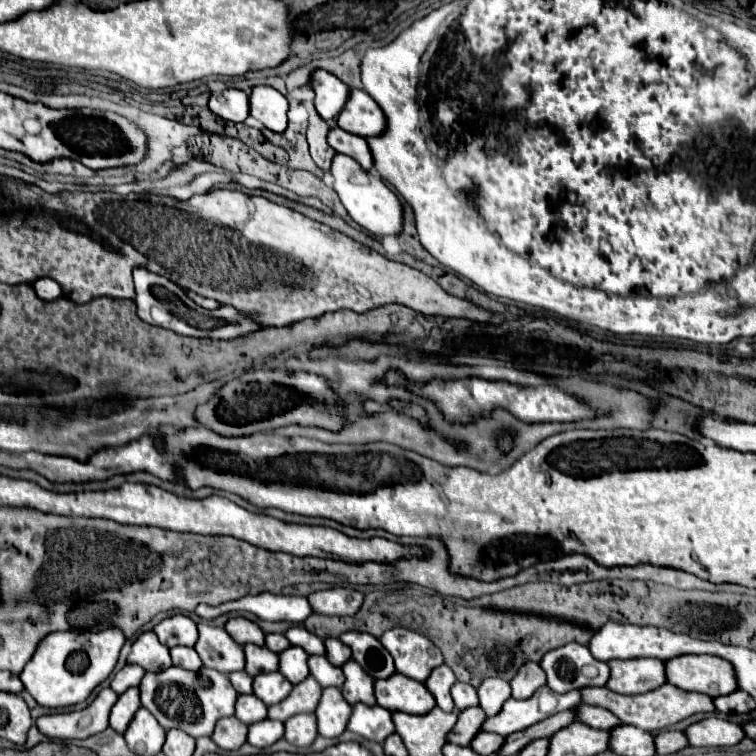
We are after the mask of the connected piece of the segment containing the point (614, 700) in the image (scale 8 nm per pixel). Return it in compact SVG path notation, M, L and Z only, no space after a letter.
M663 684L659 690L651 690L651 692L645 692L645 694L635 694L635 696L617 694L617 692L611 692L609 688L605 688L605 686L603 688L583 688L581 690L581 702L583 704L595 704L599 708L611 710L611 714L615 714L623 724L637 726L645 732L663 730L667 726L673 726L675 722L689 718L691 714L697 714L697 712L709 712L709 714L715 712L711 696L697 694L697 692L685 692L685 690L679 690L673 684Z

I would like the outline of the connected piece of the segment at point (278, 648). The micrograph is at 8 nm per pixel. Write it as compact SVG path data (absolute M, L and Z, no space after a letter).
M267 634L267 636L265 636L265 646L267 646L269 650L273 650L275 654L279 654L279 652L283 652L285 648L289 648L291 644L289 644L289 640L287 640L283 634Z

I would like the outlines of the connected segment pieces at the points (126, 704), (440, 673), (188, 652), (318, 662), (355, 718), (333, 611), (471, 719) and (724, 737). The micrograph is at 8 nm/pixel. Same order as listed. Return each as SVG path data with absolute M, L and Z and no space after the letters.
M129 688L125 690L119 700L115 702L113 710L111 710L111 718L109 718L109 726L113 730L117 730L119 734L123 734L129 726L129 722L133 720L135 712L139 710L139 688Z
M443 664L443 666L437 666L435 670L431 670L431 674L429 674L427 682L425 682L427 690L433 694L437 706L439 706L441 710L451 712L451 710L455 708L453 698L451 698L451 692L449 692L453 684L455 684L455 674L453 674L451 668L445 666L445 664Z
M187 646L171 648L171 658L173 658L175 666L181 666L185 670L199 670L203 666L197 652L193 648L187 648Z
M309 656L309 670L311 676L321 684L321 688L341 688L343 686L343 672L341 668L333 666L325 656Z
M365 704L353 706L353 714L349 718L347 730L373 742L383 742L387 736L395 732L389 710L381 706L365 706Z
M331 588L331 590L313 592L307 596L307 600L311 602L315 614L353 616L363 602L363 594L349 588Z
M479 706L461 710L455 730L451 730L451 734L447 734L447 742L459 744L459 746L469 746L471 738L479 732L483 720L485 720L485 712Z
M711 716L691 724L685 730L685 736L691 746L733 746L745 734L739 724Z

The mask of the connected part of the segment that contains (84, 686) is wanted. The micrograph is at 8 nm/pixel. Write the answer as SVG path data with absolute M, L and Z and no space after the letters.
M117 628L101 632L53 632L35 650L35 656L27 662L19 674L25 690L35 698L39 706L65 708L85 702L95 686L99 686L115 668L119 650L125 644L125 636Z

